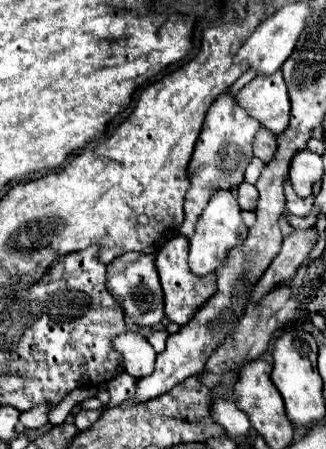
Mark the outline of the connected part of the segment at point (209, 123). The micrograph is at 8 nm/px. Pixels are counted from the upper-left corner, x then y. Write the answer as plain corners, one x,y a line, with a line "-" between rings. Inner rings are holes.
225,91
221,93
221,97
217,97
217,101
213,101
205,117
201,135
197,139
193,159
189,163
191,189
189,189
189,195
185,197
185,223
181,227
181,235
191,237
193,225
197,223
201,209
205,209
209,197
213,195
213,189
217,187
233,189
235,185
243,183
243,173
253,159
253,137
259,129
261,129
261,123
249,117
249,113
245,113
241,105
237,105
237,99
233,93

